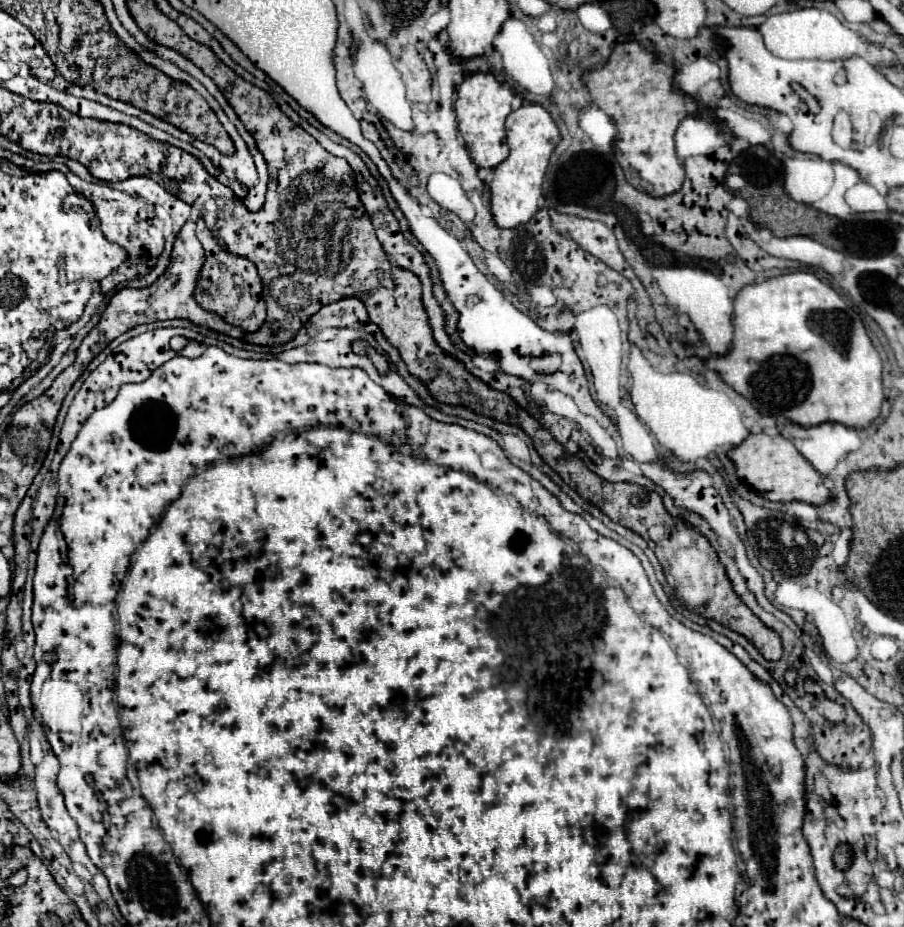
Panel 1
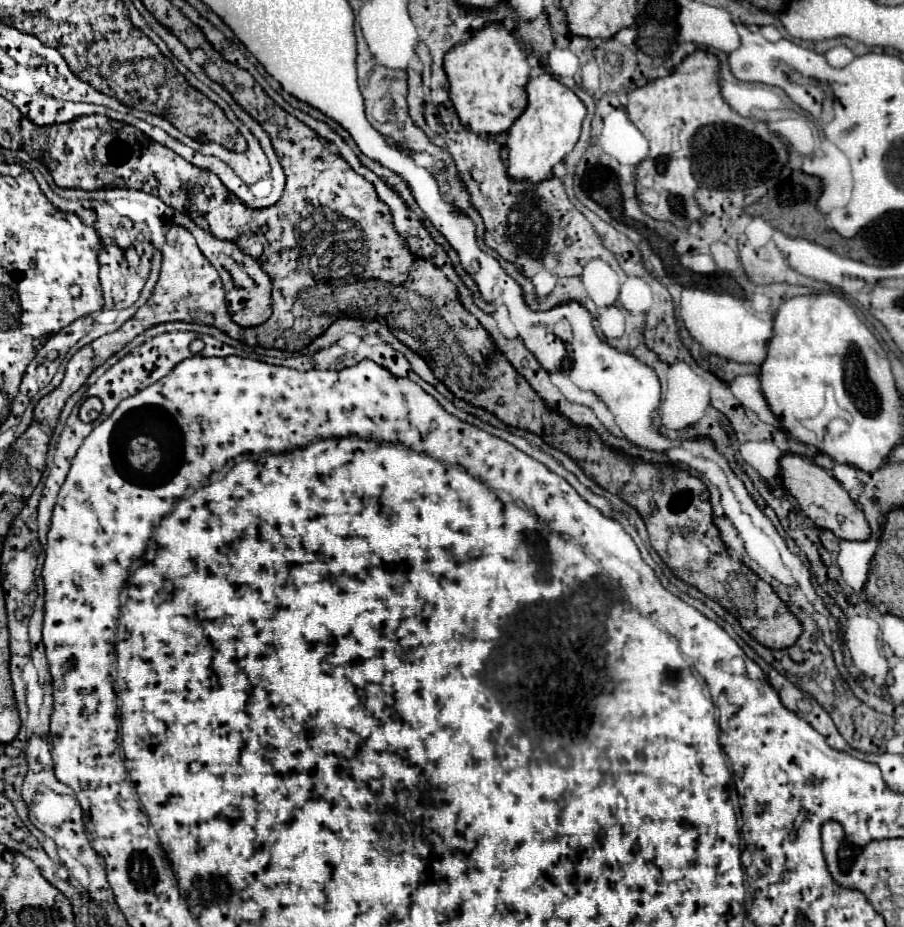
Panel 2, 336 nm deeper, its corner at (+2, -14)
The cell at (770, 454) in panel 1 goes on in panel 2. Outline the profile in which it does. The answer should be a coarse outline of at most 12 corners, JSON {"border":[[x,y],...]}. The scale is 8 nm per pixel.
{"border":[[803,456],[781,460],[803,514],[841,540],[871,528],[847,490]]}

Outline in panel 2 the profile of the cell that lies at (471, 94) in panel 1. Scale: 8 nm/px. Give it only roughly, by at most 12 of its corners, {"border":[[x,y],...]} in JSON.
{"border":[[501,22],[445,54],[467,128],[501,134],[527,106],[529,62]]}

